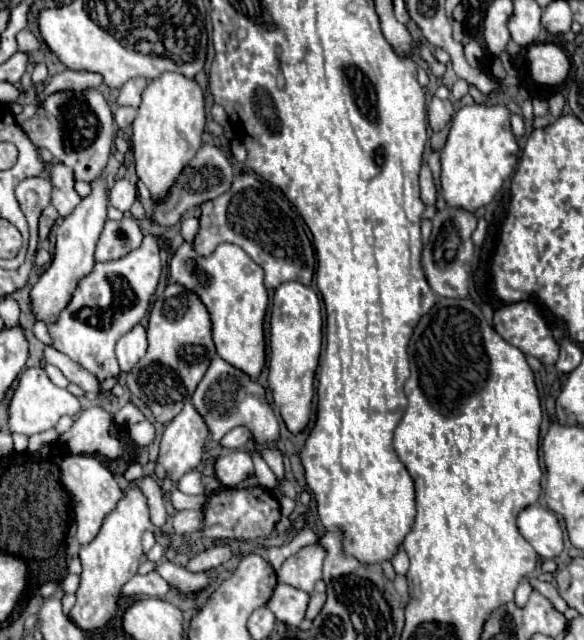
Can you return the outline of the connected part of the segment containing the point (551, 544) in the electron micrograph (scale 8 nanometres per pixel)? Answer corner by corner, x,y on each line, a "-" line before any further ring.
532,504
518,514
518,530
540,558
556,558
564,548
556,514
538,504

